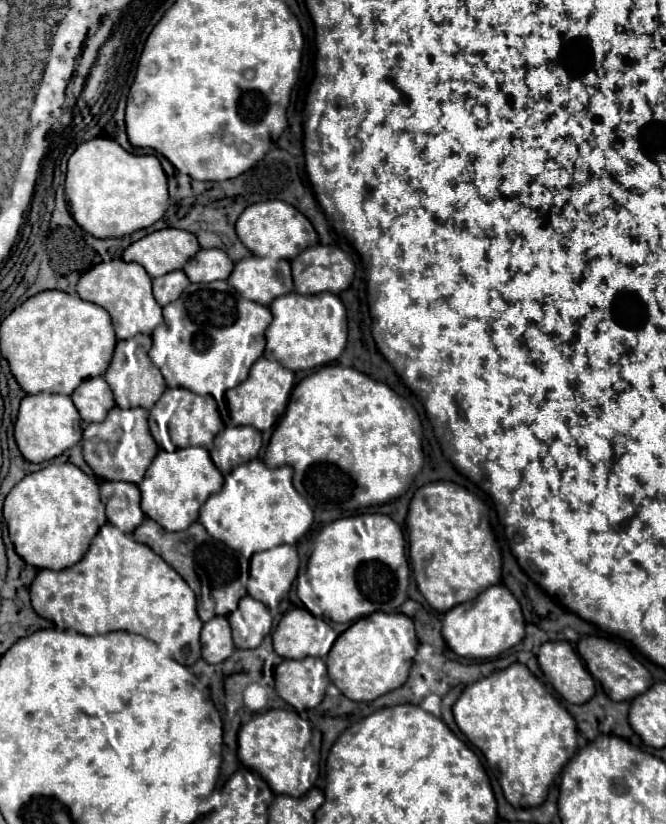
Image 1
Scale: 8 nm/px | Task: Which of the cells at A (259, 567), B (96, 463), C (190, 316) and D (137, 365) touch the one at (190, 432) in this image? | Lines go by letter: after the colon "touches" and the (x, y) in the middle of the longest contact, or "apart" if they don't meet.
A: apart
B: touches (150, 432)
C: touches (195, 392)
D: touches (158, 399)

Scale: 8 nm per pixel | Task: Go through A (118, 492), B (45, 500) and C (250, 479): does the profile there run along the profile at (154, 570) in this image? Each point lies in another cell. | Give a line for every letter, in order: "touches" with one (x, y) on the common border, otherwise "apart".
A: touches (118, 528)
B: touches (80, 559)
C: apart

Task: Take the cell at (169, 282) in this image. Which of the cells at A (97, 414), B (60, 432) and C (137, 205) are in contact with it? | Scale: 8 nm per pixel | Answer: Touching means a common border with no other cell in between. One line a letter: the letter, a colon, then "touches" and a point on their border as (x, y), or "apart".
A: apart
B: apart
C: apart

